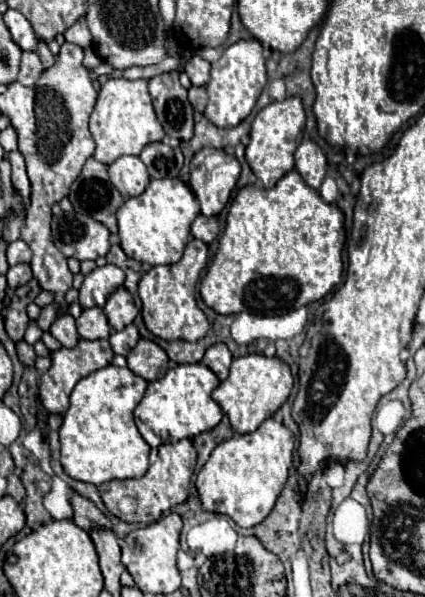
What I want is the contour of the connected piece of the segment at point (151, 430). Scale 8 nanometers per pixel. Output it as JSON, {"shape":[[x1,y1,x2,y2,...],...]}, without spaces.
{"shape":[[203,363,177,365,169,369,165,377,151,381,145,397,135,407,135,423,143,439,151,447,159,447,163,443,175,443,213,429,223,419,221,407,211,399,211,391,217,385,217,375]]}

